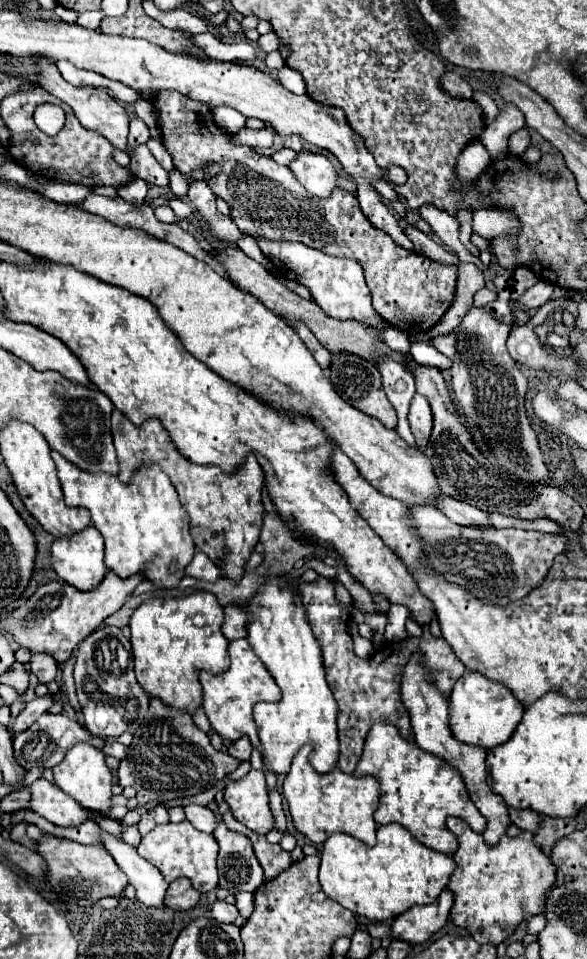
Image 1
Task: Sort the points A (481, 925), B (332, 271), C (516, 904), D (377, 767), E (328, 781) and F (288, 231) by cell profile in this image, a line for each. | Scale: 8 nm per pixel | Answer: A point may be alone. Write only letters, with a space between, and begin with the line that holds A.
A C
B
D
E
F

